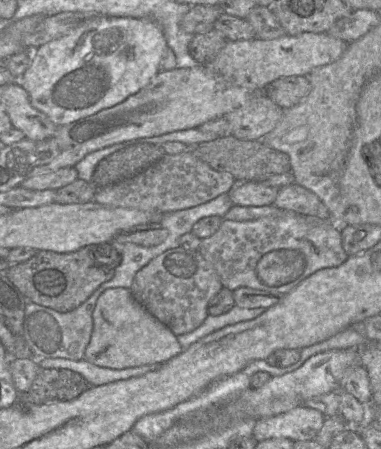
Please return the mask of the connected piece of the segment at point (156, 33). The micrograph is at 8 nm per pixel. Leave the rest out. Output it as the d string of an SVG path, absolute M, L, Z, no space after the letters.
M97 16L90 19L78 27L71 30L68 34L52 40L32 52L31 64L24 74L16 80L28 93L31 105L44 113L50 121L57 127L67 125L85 117L91 116L103 109L113 107L129 96L137 93L144 88L156 76L156 74L163 70L162 61L166 55L168 45L161 27L154 21L144 18L130 18L130 17L113 17L113 16Z

